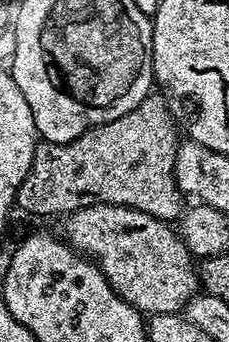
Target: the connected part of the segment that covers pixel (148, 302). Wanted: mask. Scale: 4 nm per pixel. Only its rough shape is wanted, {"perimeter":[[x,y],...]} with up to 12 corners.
{"perimeter":[[96,204],[61,233],[143,315],[199,293],[170,222]]}

